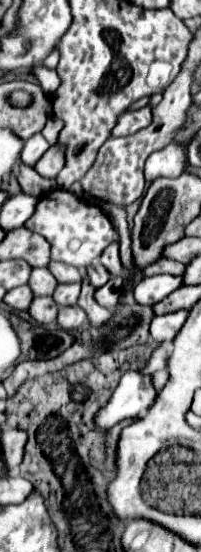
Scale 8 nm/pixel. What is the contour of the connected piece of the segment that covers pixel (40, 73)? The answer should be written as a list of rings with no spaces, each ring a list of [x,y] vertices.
[[[36,65],[36,67],[32,67],[32,75],[40,81],[40,87],[48,93],[48,95],[52,95],[54,93],[54,89],[58,89],[58,85],[60,85],[60,81],[58,81],[58,73],[54,71],[54,69],[48,69],[46,65]]]

